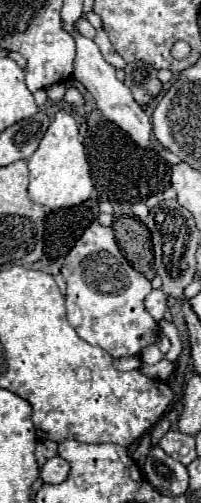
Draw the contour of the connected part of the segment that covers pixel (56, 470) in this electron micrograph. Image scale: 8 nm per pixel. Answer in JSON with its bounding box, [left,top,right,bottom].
[41,457,69,483]

